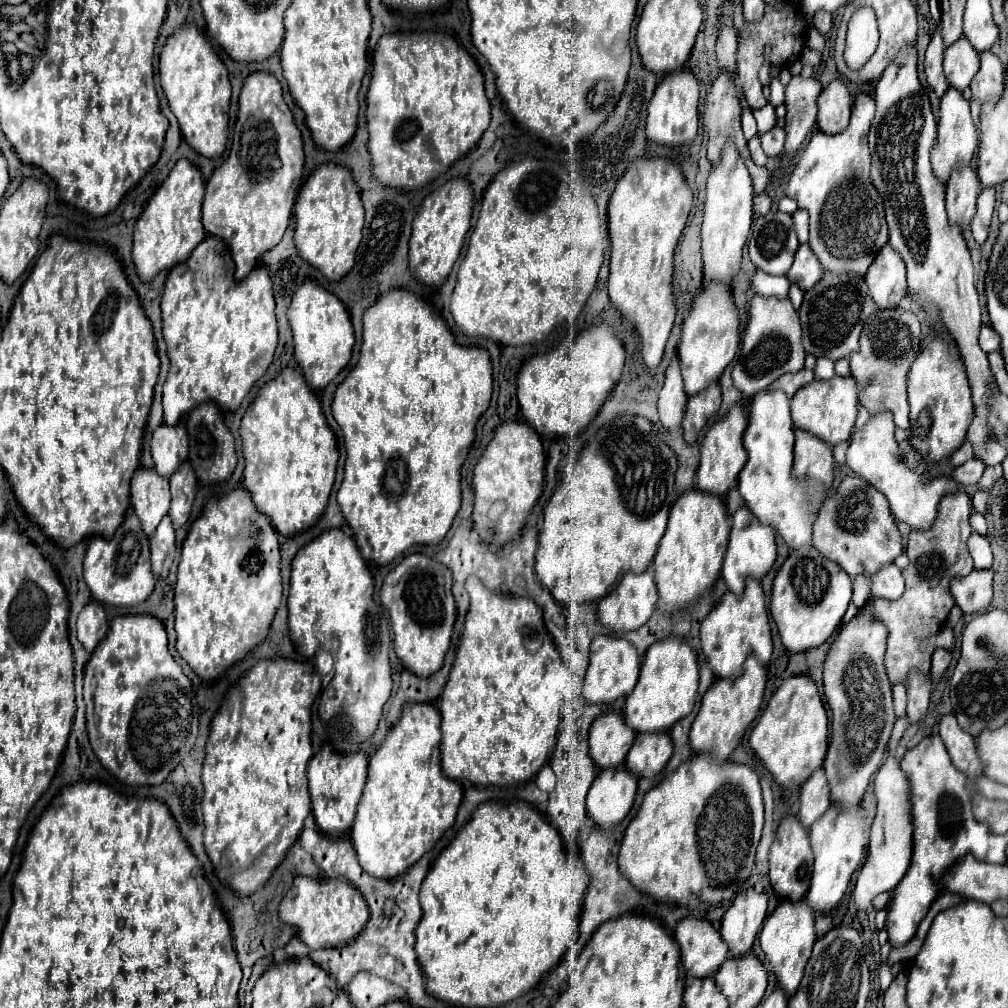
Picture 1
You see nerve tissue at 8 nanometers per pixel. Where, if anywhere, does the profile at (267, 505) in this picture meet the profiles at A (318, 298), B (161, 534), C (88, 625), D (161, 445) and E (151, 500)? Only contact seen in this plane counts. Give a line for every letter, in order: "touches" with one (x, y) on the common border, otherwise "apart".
A: touches (306, 380)
B: apart
C: apart
D: apart
E: apart

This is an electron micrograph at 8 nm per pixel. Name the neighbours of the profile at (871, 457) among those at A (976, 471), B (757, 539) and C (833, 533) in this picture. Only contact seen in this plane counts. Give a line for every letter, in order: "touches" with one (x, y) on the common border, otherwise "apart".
A: touches (958, 483)
B: apart
C: touches (879, 492)

